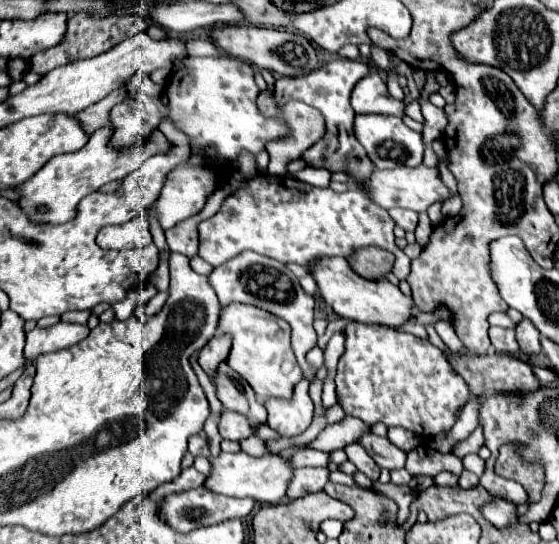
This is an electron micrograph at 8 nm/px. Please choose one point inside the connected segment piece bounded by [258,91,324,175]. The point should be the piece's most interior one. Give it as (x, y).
(305, 126)

